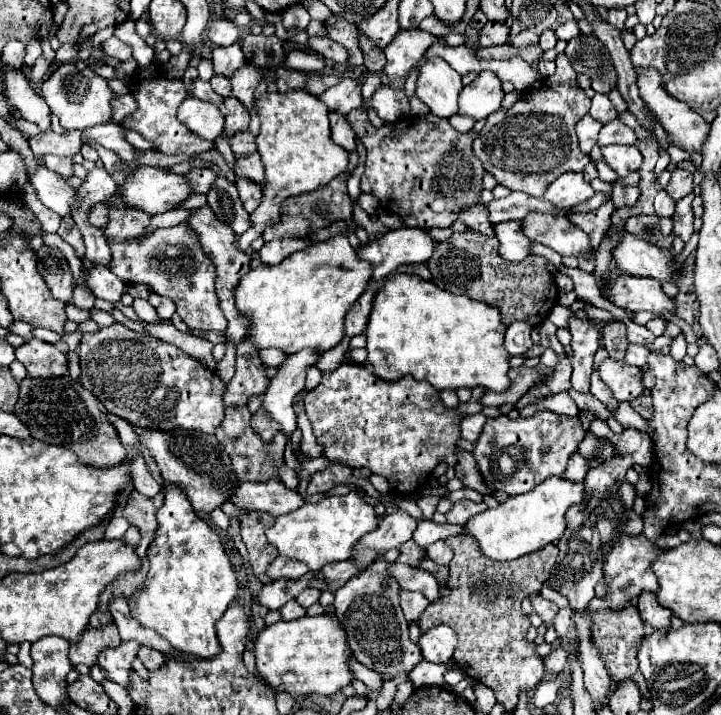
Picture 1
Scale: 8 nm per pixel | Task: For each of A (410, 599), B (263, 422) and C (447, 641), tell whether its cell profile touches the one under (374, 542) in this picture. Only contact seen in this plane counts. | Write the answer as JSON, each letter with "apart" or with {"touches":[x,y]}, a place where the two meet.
{"A":"apart","B":"apart","C":"apart"}

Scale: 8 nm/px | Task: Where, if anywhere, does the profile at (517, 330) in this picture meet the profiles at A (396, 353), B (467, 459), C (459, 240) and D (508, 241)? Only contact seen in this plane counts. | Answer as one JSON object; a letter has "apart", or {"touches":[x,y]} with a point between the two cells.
{"A":{"touches":[504,342]},"B":"apart","C":{"touches":[521,320]},"D":"apart"}

